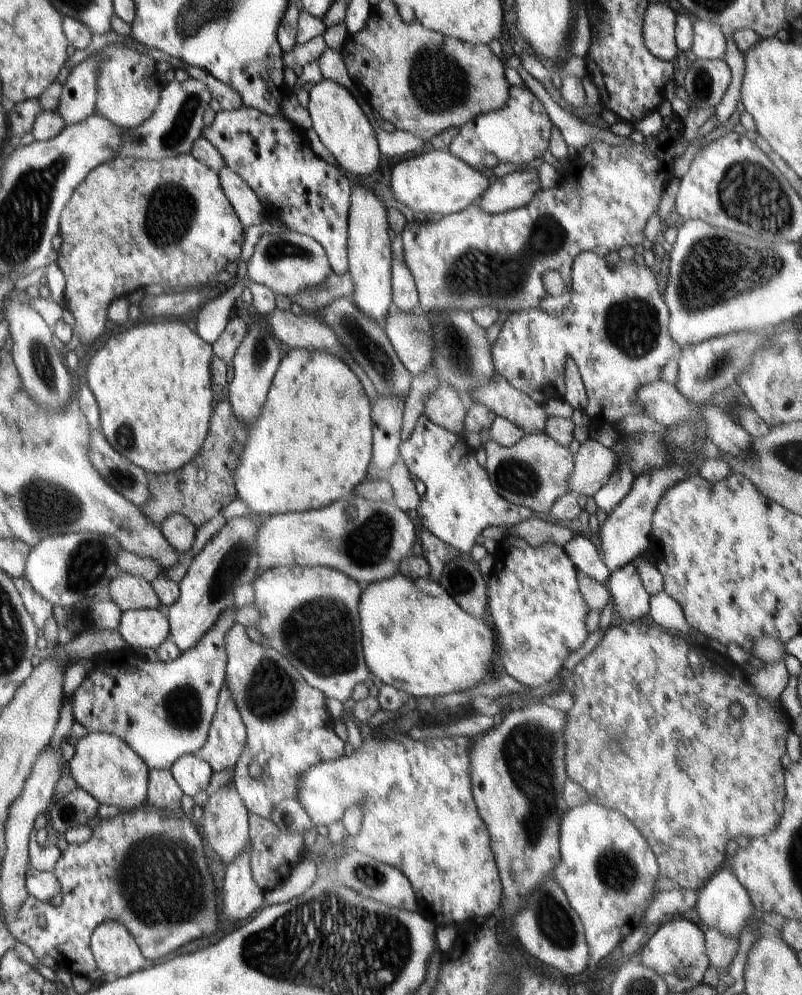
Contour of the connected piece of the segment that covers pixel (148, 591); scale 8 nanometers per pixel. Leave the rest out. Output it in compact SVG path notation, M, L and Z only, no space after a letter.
M122 573L110 582L110 597L122 611L137 609L158 610L163 616L168 615L166 607L154 593L152 584L142 577Z

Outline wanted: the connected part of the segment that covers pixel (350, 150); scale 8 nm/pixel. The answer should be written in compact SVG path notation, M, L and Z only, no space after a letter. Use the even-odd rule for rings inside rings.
M320 80L308 92L307 107L312 117L312 128L320 142L329 150L340 165L354 176L366 176L380 164L380 148L374 128L365 116L365 105L355 98L344 86L332 80Z

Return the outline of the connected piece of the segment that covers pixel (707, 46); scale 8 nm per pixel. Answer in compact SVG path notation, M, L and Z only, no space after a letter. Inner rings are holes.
M704 20L692 22L693 42L690 55L696 59L717 59L724 58L726 53L726 30L718 24Z

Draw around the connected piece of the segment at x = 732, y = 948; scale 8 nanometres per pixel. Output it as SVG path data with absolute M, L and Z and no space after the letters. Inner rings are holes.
M700 923L698 928L704 934L705 957L709 962L709 967L715 969L719 976L733 962L738 952L739 942L736 938L730 938L722 934L720 930L710 928L706 924Z

